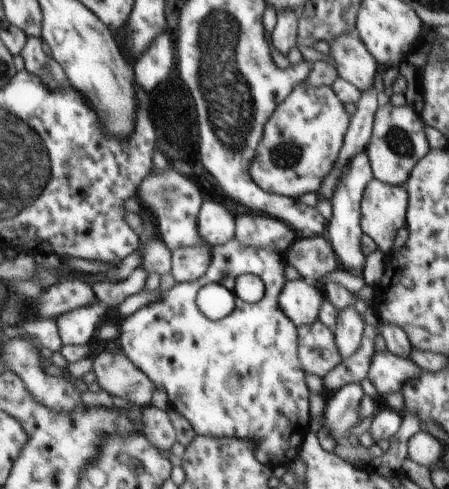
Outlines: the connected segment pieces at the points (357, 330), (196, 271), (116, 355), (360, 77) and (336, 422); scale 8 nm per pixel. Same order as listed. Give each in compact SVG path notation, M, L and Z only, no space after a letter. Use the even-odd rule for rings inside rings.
M354 304L339 311L333 333L342 361L356 352L356 349L360 346L364 329L365 320L355 309Z
M207 246L182 247L171 251L171 275L176 283L190 282L205 274L211 261Z
M106 351L96 356L91 377L110 396L127 399L141 408L151 404L154 383L123 352Z
M356 32L340 35L330 42L330 46L330 55L336 62L336 76L351 82L361 91L370 91L375 86L379 66Z
M350 383L327 395L324 427L338 442L354 426L360 425L358 405L365 392L360 383Z

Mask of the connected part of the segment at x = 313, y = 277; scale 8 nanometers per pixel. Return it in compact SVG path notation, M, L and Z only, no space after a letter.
M304 236L295 240L283 255L286 264L294 266L301 278L316 285L328 272L345 270L339 264L330 241L322 236Z

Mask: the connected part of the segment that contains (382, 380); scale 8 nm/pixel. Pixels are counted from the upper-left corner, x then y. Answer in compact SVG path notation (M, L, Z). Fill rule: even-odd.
M389 351L377 353L373 356L367 377L376 388L378 396L400 392L403 386L413 379L417 379L423 372L412 359L403 359Z

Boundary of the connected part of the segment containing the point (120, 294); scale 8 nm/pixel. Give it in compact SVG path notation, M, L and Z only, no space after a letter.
M138 267L127 279L100 281L92 284L91 287L97 300L115 311L126 298L143 291L146 278L148 278L147 272L142 267Z

